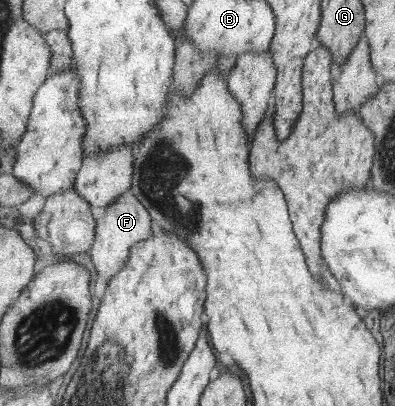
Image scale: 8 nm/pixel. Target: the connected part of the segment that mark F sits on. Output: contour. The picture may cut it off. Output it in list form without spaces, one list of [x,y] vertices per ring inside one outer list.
[[[130,190],[122,197],[118,197],[111,205],[108,205],[105,210],[100,207],[93,208],[95,213],[96,222],[99,224],[96,229],[95,244],[90,250],[90,258],[96,268],[97,276],[102,276],[104,280],[109,282],[123,269],[125,262],[131,256],[131,248],[140,241],[146,240],[151,237],[153,233],[153,218],[147,207],[144,206],[143,202]]]

